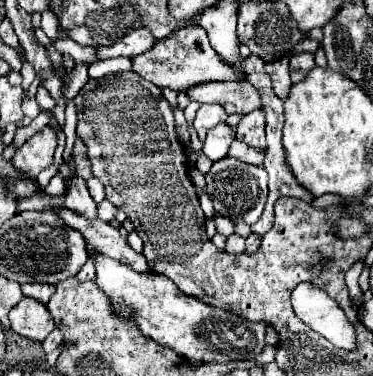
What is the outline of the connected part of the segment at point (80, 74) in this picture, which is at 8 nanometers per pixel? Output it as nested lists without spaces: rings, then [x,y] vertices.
[[[82,63],[75,67],[73,73],[66,73],[68,84],[62,88],[62,98],[65,101],[73,99],[82,89],[82,86],[88,82],[88,68],[89,64]]]

